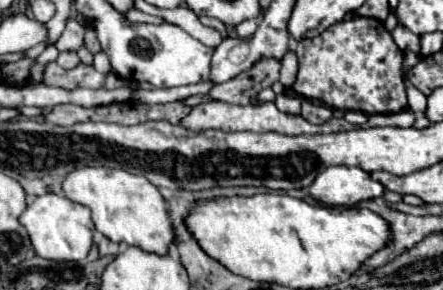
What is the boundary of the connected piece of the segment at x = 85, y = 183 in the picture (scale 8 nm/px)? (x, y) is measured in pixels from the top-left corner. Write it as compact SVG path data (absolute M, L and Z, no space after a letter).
M108 167L74 169L72 173L66 175L62 191L68 199L90 207L96 229L114 243L128 243L144 251L164 255L168 243L172 243L174 239L174 229L168 217L166 201L160 195L158 187L154 187L142 175L132 175L126 173L124 169Z

